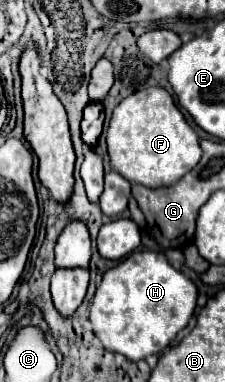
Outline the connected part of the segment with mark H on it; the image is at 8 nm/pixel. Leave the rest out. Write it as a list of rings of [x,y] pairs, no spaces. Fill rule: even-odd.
[[[134,251],[122,263],[104,273],[102,283],[90,305],[90,321],[94,325],[94,333],[100,337],[102,345],[108,351],[122,353],[130,361],[140,361],[148,355],[158,355],[160,351],[164,351],[170,341],[188,325],[196,309],[196,297],[198,289],[192,279],[188,279],[182,271],[174,269],[162,251]]]

